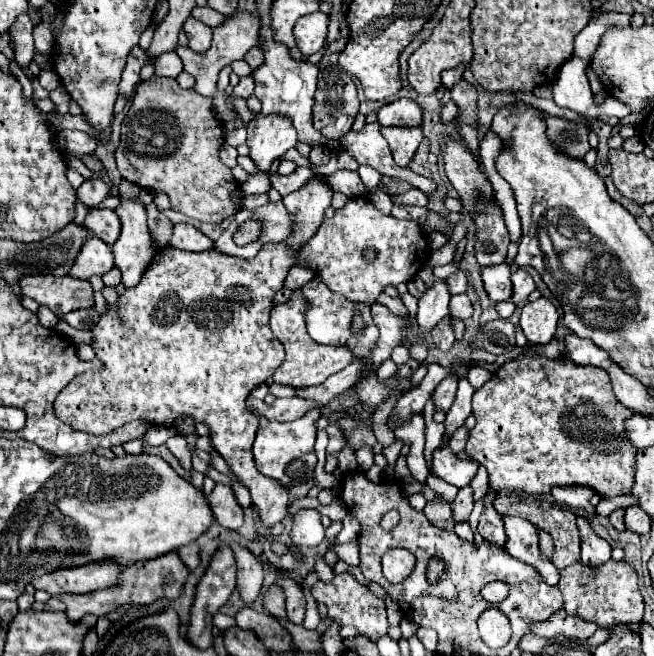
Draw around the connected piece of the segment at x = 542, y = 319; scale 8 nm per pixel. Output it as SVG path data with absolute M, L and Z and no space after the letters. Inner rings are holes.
M539 298L523 306L519 326L531 344L547 344L555 338L557 320L559 314L555 306L547 298Z

